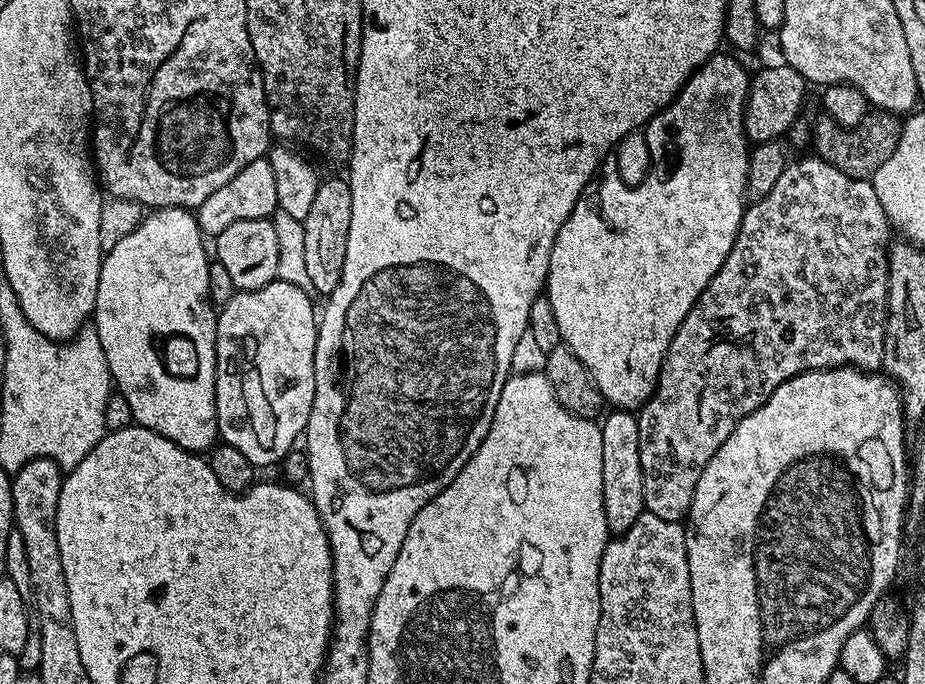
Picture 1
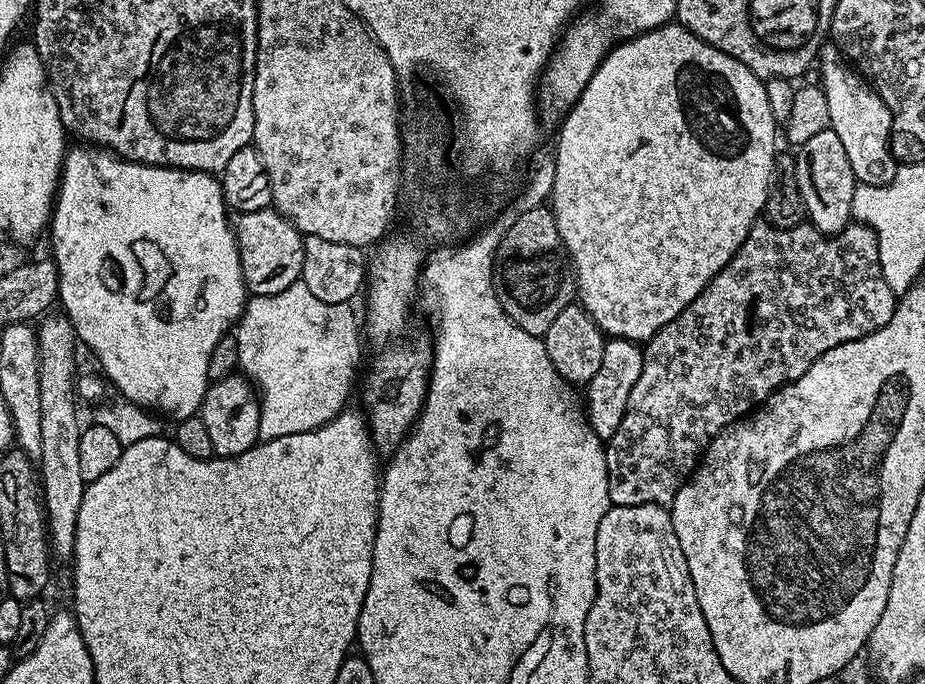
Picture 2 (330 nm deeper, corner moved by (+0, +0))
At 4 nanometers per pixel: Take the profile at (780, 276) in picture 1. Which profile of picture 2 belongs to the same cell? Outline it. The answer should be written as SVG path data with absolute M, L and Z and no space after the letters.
M767 222L753 224L728 265L678 318L662 326L643 345L642 374L630 390L622 423L604 449L613 505L672 505L680 487L696 471L708 443L726 425L747 416L783 384L802 378L826 350L886 326L897 303L882 274L873 228L852 222L839 234L824 236L807 222L792 228L776 228Z

